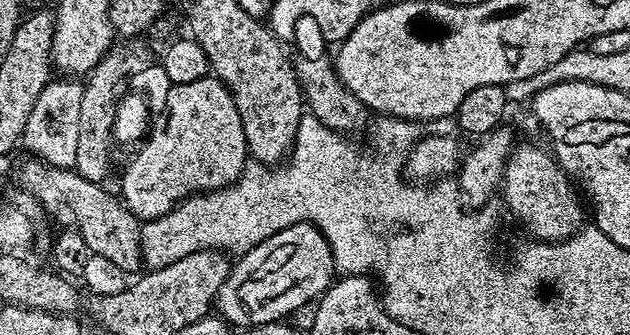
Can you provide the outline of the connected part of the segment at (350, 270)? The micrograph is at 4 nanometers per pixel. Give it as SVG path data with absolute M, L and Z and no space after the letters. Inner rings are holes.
M304 114L300 118L299 125L297 126L295 143L292 145L289 153L289 162L284 163L282 166L275 166L271 169L267 169L264 165L256 162L251 162L244 167L240 172L238 180L234 184L229 184L225 188L218 189L214 192L205 192L202 194L196 194L187 197L186 200L175 205L171 211L167 212L163 216L159 216L155 220L146 221L142 225L139 233L139 241L143 247L143 259L142 263L146 265L148 269L152 268L164 268L169 266L173 262L177 262L181 258L185 258L189 254L194 252L209 252L212 250L222 250L224 253L234 254L242 253L248 248L257 246L261 242L265 242L273 234L277 234L281 230L285 230L289 226L294 224L309 223L315 225L316 228L322 232L323 237L327 239L327 245L331 247L331 257L335 259L335 267L340 273L348 276L362 276L367 273L371 273L374 268L377 267L377 258L381 251L381 243L379 240L387 240L383 242L397 242L402 238L403 232L411 232L411 228L421 226L421 230L427 228L459 228L462 226L468 213L461 207L460 197L457 195L454 187L446 188L443 182L439 182L436 188L414 188L411 184L402 184L399 181L399 164L401 168L401 156L399 160L399 152L406 153L408 149L416 143L417 135L415 136L416 125L409 120L397 120L394 118L380 119L380 124L375 128L375 137L372 138L371 144L375 147L375 156L369 158L355 158L355 152L351 145L346 144L344 137L340 133L332 132L323 125L318 118L310 114ZM379 200L387 200L383 204L384 212L375 212L379 208ZM403 200L411 200L411 216L407 216L407 204Z

